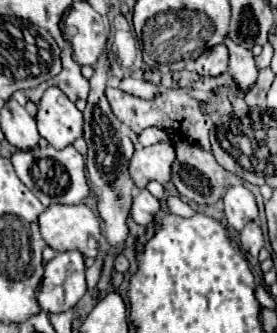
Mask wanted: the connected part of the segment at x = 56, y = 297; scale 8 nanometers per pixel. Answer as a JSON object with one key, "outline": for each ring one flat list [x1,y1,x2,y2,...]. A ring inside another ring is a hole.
{"outline":[[78,250,56,254,44,270,36,298,46,312,66,312,74,308,86,292,86,264]]}

